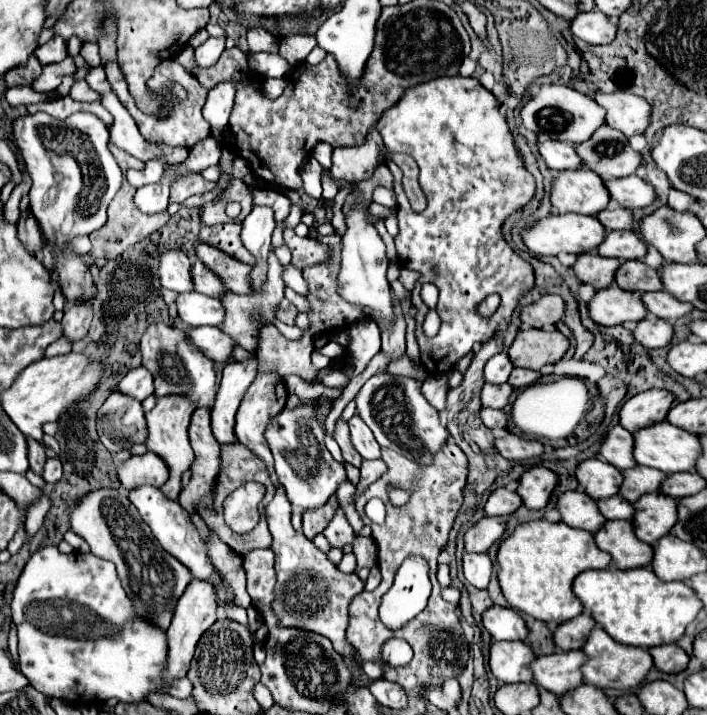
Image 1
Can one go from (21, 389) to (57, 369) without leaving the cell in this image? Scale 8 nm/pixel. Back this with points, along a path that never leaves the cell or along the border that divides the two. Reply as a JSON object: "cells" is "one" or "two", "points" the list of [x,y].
{"cells":"one","points":[[32,388]]}

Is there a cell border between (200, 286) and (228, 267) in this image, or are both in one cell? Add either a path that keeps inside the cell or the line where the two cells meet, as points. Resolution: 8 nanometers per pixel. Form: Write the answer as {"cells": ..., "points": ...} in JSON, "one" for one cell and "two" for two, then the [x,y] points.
{"cells":"two","points":[[199,259],[210,270],[213,270],[214,274],[217,274],[222,282],[225,282],[228,291]]}

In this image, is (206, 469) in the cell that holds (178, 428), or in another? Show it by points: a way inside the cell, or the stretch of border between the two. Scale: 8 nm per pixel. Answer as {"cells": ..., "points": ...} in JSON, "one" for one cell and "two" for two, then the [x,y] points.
{"cells":"two","points":[[190,469],[194,461],[194,451],[191,447],[191,442],[189,441],[189,425],[191,424],[191,417],[195,412],[195,409],[197,408]]}

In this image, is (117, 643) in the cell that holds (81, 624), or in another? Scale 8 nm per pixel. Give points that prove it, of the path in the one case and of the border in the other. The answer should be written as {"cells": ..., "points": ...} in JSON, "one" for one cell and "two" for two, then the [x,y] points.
{"cells":"one","points":[[118,640]]}

